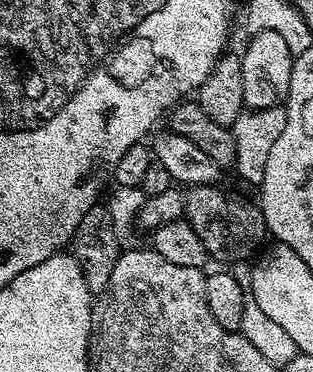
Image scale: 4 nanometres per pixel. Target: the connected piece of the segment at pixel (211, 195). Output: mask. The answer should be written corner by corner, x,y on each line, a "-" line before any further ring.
195,184
185,189
185,220
200,234
207,257
211,261
236,262
248,257
260,244
264,225
261,207
249,204
238,196
226,197
226,192
218,184

